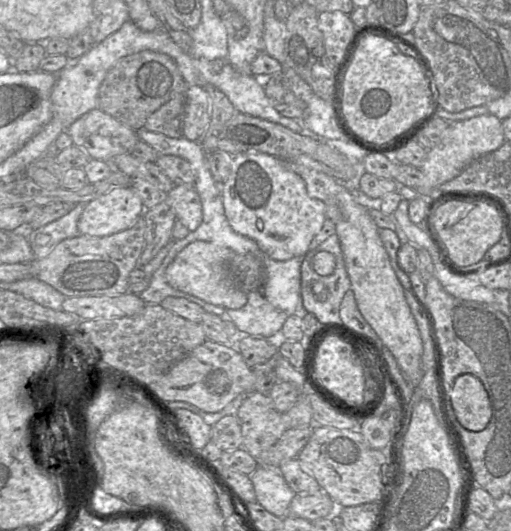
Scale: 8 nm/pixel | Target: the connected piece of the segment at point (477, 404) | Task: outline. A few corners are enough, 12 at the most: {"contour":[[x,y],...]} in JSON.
{"contour":[[458,376],[450,404],[458,423],[479,432],[492,409],[480,380]]}

